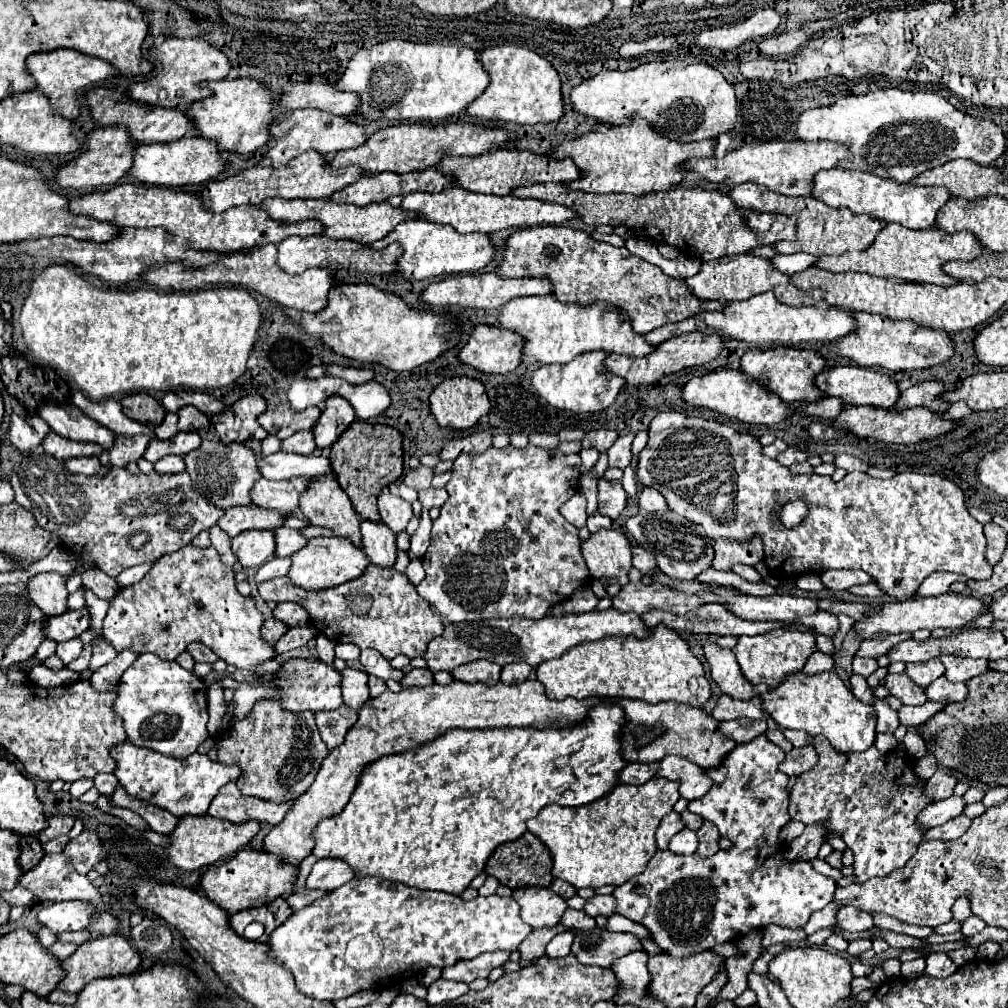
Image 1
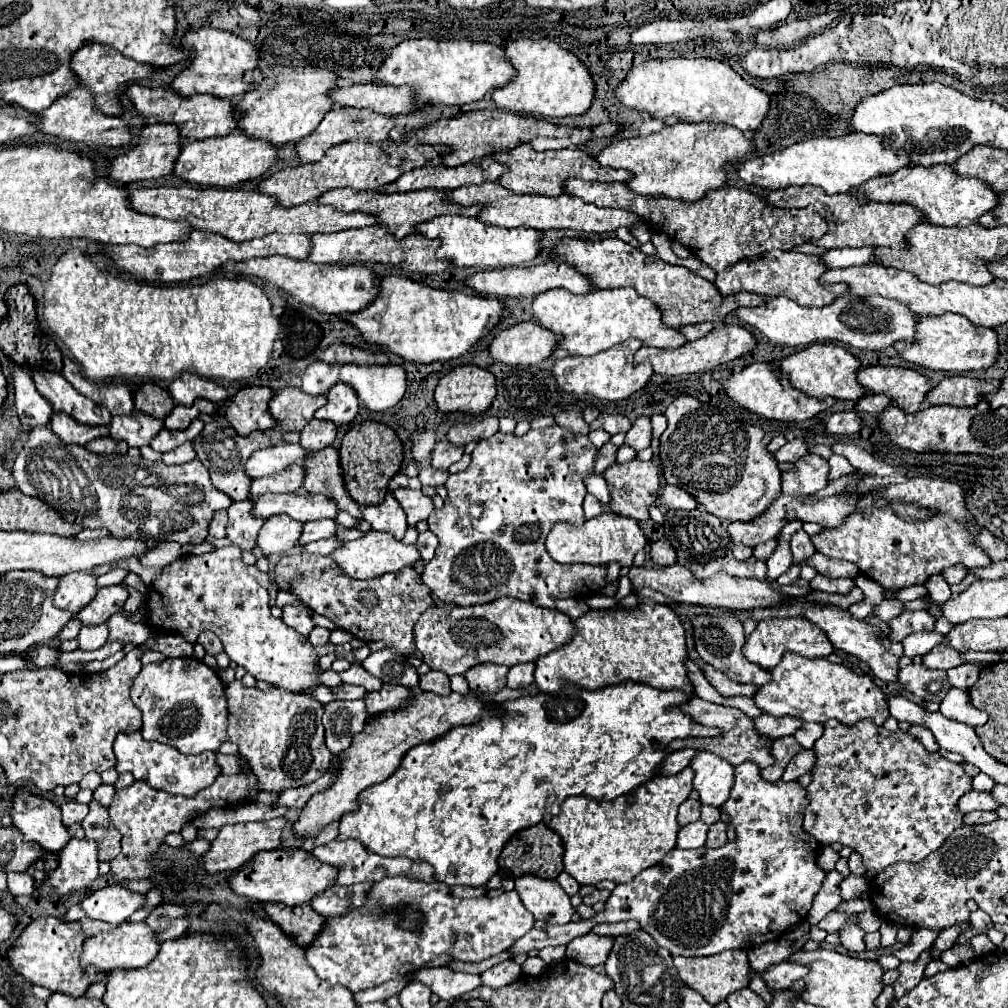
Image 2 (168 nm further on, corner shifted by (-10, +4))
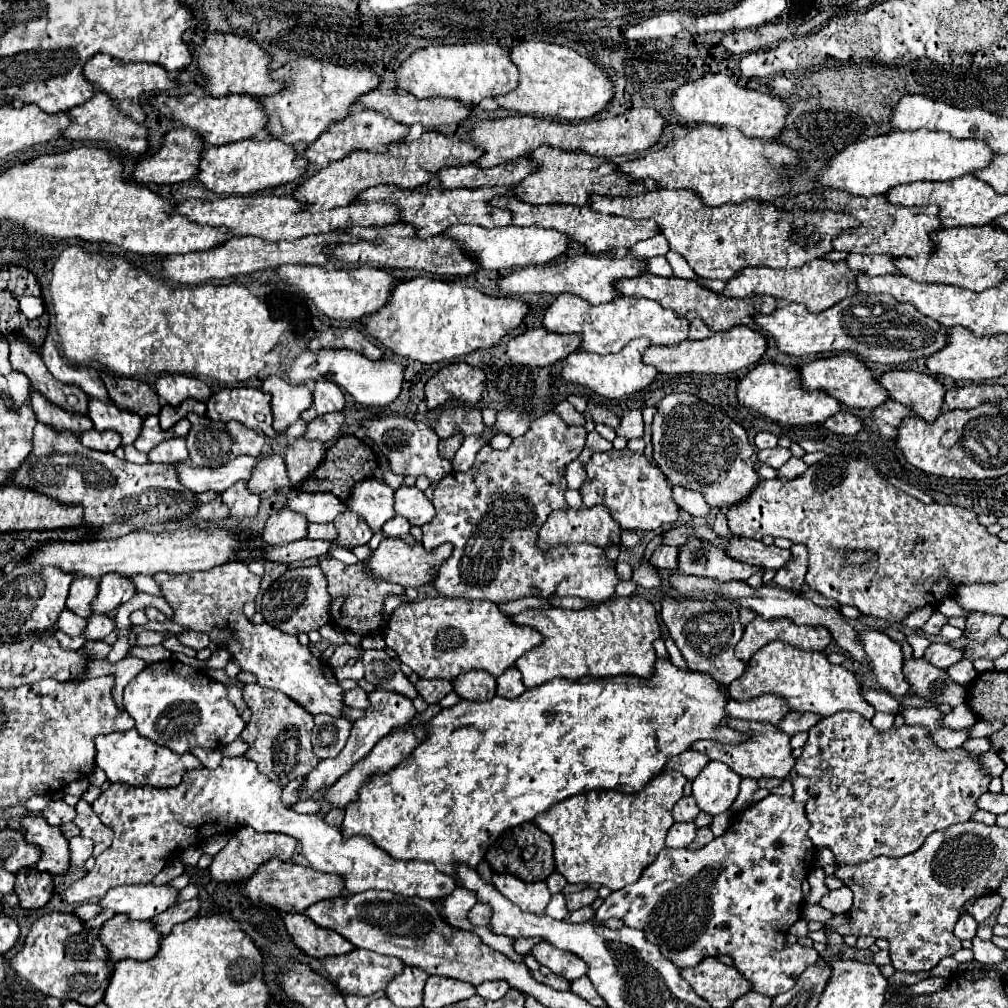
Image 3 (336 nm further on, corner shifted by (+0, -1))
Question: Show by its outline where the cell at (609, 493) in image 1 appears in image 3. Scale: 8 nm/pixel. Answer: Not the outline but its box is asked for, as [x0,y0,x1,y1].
[579,449,679,531]

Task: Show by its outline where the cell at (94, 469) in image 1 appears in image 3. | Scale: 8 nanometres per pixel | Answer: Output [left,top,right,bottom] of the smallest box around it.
[81,429,121,451]

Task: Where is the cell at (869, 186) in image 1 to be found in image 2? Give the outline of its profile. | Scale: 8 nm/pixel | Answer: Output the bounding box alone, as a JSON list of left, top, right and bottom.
[851,164,999,226]

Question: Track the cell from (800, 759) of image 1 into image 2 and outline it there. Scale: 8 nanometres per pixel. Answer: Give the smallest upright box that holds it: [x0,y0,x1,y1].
[783,750,815,782]

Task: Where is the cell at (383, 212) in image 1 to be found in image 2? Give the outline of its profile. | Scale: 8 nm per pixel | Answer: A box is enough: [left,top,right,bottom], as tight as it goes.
[319,188,481,238]

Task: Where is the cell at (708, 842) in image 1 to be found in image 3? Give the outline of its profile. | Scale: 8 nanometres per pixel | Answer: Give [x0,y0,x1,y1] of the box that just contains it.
[691,827,715,849]

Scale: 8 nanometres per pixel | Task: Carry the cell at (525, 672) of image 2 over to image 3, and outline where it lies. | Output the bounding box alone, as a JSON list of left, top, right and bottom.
[497,667,525,699]

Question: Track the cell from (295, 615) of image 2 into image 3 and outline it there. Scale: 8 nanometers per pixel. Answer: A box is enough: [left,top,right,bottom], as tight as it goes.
[259,567,331,635]

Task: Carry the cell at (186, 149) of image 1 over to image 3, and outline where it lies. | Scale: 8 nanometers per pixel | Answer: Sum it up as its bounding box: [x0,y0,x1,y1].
[195,139,305,195]

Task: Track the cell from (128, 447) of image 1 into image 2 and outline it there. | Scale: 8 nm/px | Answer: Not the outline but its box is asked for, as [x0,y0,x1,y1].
[109,412,163,448]

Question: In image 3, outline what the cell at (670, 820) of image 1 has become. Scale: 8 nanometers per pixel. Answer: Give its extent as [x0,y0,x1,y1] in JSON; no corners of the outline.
[673,797,699,821]

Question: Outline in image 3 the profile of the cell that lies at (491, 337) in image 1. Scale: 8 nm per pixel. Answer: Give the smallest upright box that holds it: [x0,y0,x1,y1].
[507,329,579,367]

